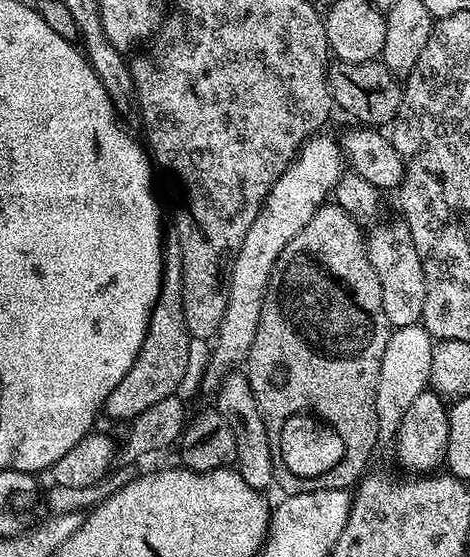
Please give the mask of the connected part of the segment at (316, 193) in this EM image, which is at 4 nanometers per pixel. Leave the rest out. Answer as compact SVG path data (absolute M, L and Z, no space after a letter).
M316 134L311 138L305 140L304 147L300 149L296 154L296 159L292 161L291 166L284 171L281 176L278 178L278 182L274 182L274 186L270 190L270 194L266 199L264 199L263 206L258 210L258 218L254 218L254 222L250 222L250 230L246 230L246 238L242 238L240 243L240 248L236 252L236 257L232 259L232 270L228 273L228 297L226 298L226 314L222 318L222 326L219 327L219 330L214 338L213 346L211 347L210 361L208 361L208 366L206 368L206 373L202 381L203 389L208 389L215 391L219 384L224 380L225 376L237 366L240 365L247 359L250 346L253 345L254 336L257 334L258 330L258 318L262 314L262 302L264 301L264 291L268 288L268 283L270 282L270 274L274 270L276 265L276 259L282 254L282 250L286 250L286 246L294 238L294 234L298 234L298 230L302 230L302 226L306 226L306 222L310 222L310 218L314 218L314 214L318 211L321 204L325 203L333 195L336 183L338 178L345 171L346 168L346 157L342 151L341 145L338 143L337 137L336 140L332 136L324 136L325 134Z

